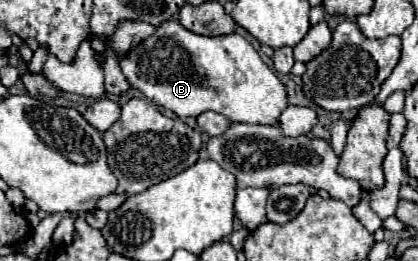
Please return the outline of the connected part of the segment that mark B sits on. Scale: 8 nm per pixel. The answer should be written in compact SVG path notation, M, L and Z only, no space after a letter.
M167 21L119 63L131 87L181 119L215 111L235 123L277 125L279 113L287 107L285 85L239 33L207 37L191 33L179 21Z

